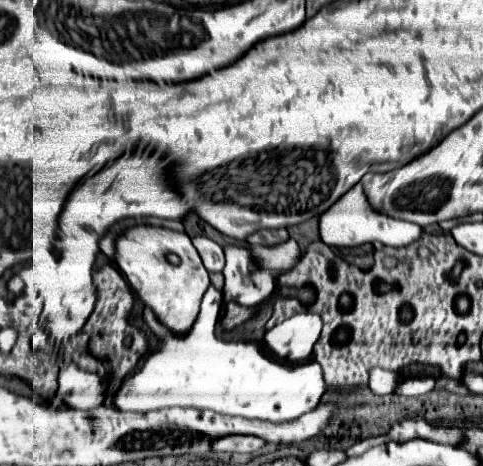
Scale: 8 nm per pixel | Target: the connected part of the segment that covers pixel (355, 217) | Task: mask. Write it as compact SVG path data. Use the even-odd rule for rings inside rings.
M355 184L345 196L341 196L341 200L337 200L337 204L333 204L323 216L321 216L321 222L319 222L319 234L321 234L321 240L327 244L327 246L359 246L359 244L367 244L367 242L381 242L385 246L407 246L411 244L413 240L419 240L421 234L423 234L423 228L413 224L413 222L407 222L407 220L397 220L393 216L387 216L379 210L375 210L367 196L363 194L363 188L361 184Z

